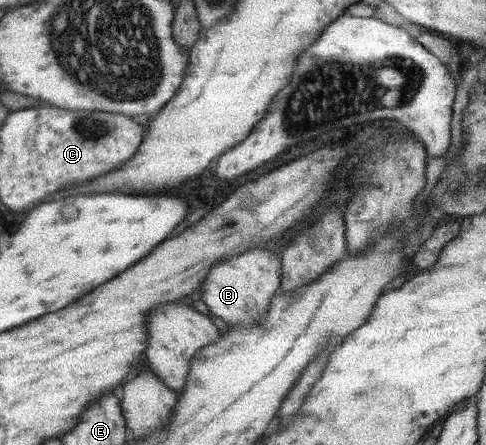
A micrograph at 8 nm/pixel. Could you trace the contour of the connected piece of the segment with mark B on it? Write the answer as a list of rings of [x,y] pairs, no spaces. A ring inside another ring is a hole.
[[[247,250],[212,266],[202,286],[202,302],[210,310],[209,315],[227,324],[261,322],[266,316],[271,298],[279,290],[281,275],[281,260],[271,250]]]

